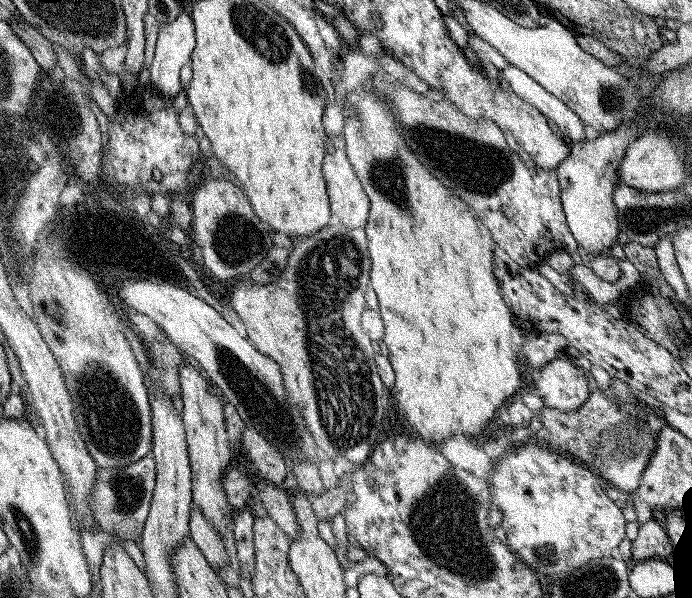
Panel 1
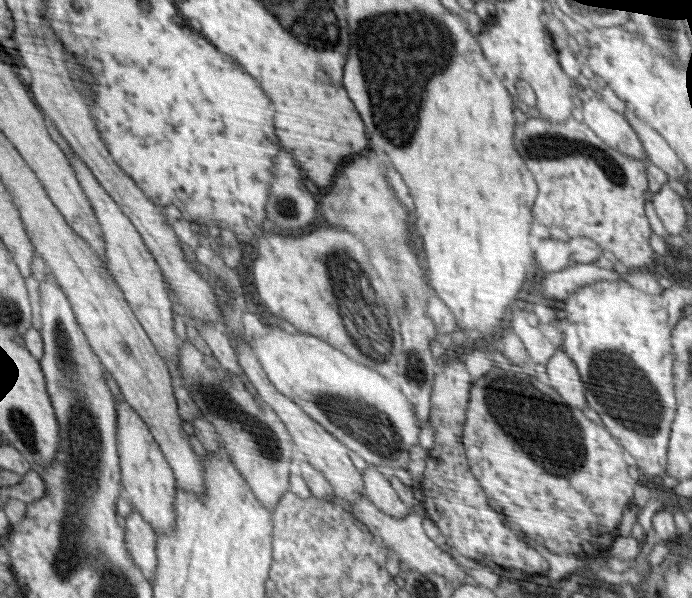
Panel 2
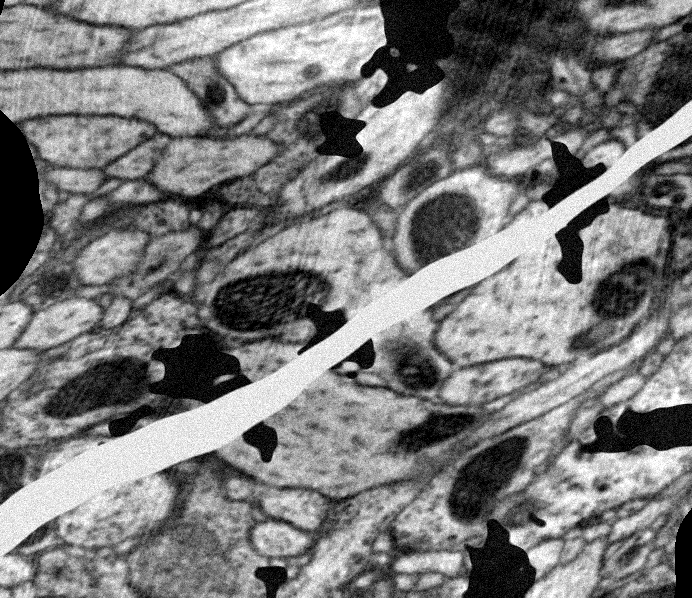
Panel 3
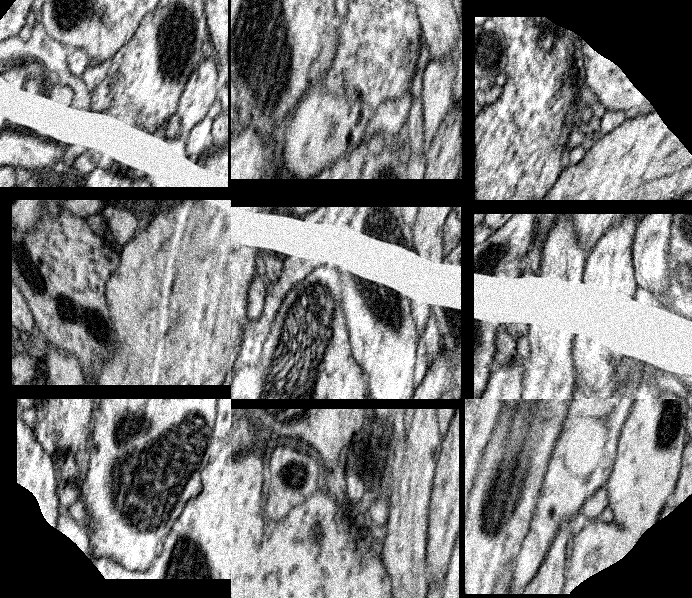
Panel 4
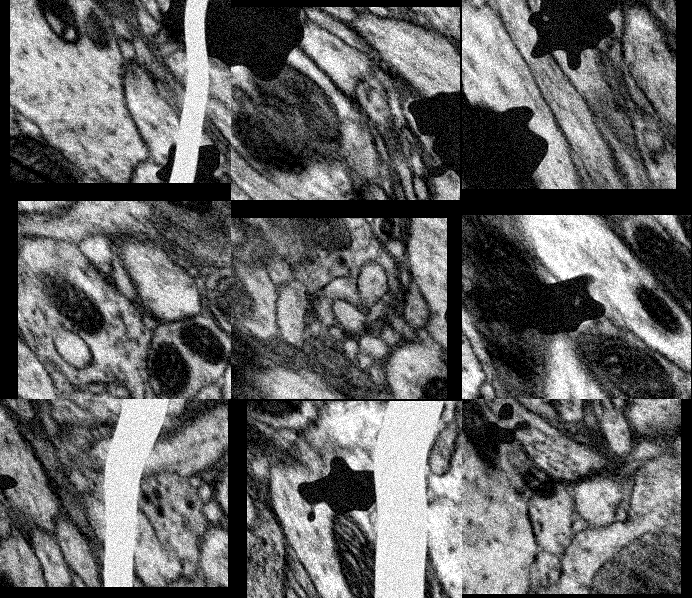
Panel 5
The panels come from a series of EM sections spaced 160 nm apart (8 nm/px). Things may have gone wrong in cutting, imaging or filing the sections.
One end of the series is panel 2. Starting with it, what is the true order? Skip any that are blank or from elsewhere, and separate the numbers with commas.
2, 4, 1, 3, 5

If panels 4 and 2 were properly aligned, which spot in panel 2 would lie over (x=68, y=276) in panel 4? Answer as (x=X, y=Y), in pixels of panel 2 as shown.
(x=565, y=172)

